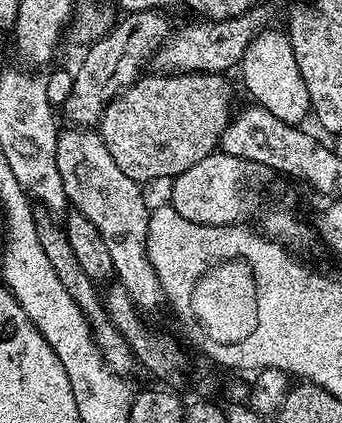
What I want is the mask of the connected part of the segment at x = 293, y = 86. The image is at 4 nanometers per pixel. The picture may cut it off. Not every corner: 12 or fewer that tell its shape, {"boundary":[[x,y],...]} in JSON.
{"boundary":[[260,32],[241,61],[258,107],[299,126],[312,111],[290,35]]}

